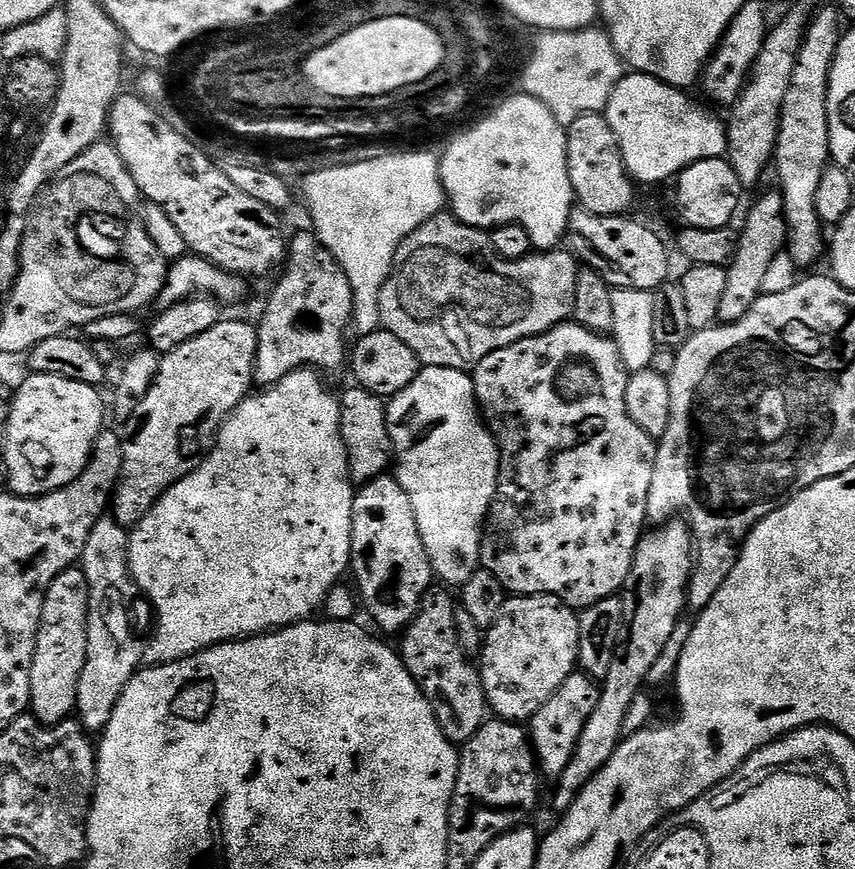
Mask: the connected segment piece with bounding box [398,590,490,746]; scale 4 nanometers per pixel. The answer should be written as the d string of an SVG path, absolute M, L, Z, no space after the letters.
M430 590L424 595L418 614L403 629L404 641L398 644L400 659L430 702L442 730L453 744L460 746L470 739L489 719L490 709L480 669L470 661L469 653L460 645L456 629L458 600L451 591Z

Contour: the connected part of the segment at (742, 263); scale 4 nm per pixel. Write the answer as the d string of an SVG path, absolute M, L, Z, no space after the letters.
M772 190L760 196L752 204L748 217L744 220L744 229L738 232L736 251L733 252L727 265L726 290L718 306L718 321L722 324L733 324L747 314L750 306L762 295L765 275L769 272L770 262L785 251L788 243L788 227L784 217L784 199L778 190Z

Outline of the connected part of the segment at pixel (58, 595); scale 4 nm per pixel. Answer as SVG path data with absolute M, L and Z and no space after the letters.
M83 567L62 570L46 590L42 606L40 629L36 635L34 662L30 670L31 715L41 724L61 724L76 712L78 678L86 666L86 638L88 637L88 583Z

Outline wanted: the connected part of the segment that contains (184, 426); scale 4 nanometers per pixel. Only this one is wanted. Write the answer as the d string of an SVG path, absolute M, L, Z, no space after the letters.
M221 319L206 334L182 342L161 359L160 369L138 410L123 425L122 474L112 494L110 515L122 527L140 524L166 490L198 470L216 446L216 434L253 391L258 328L244 320Z

